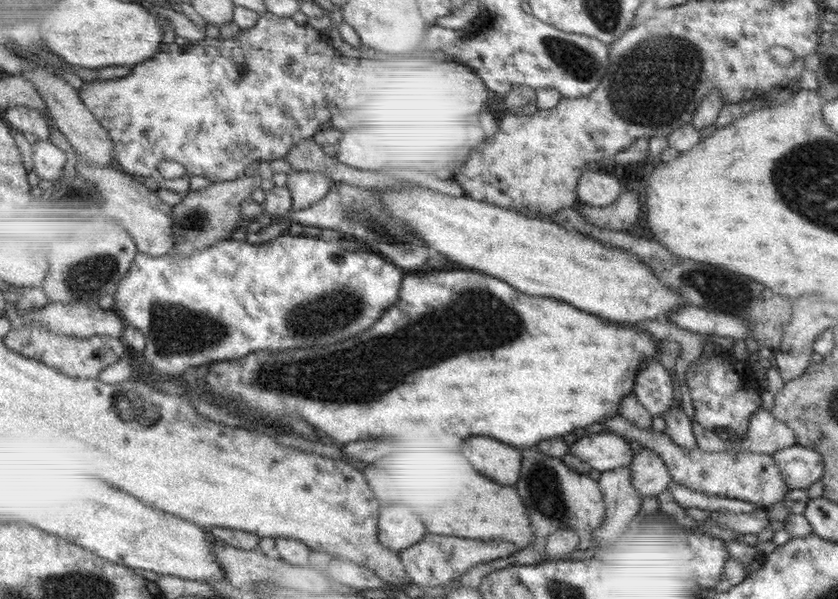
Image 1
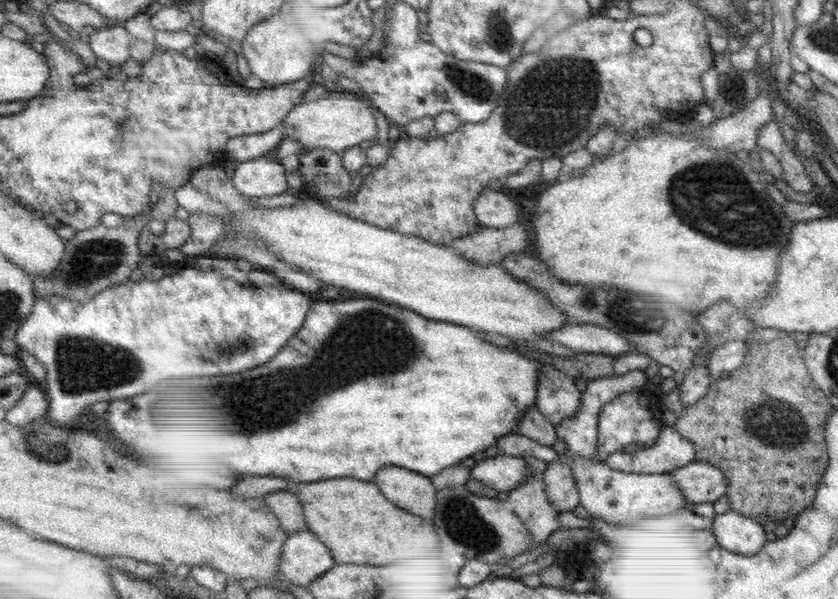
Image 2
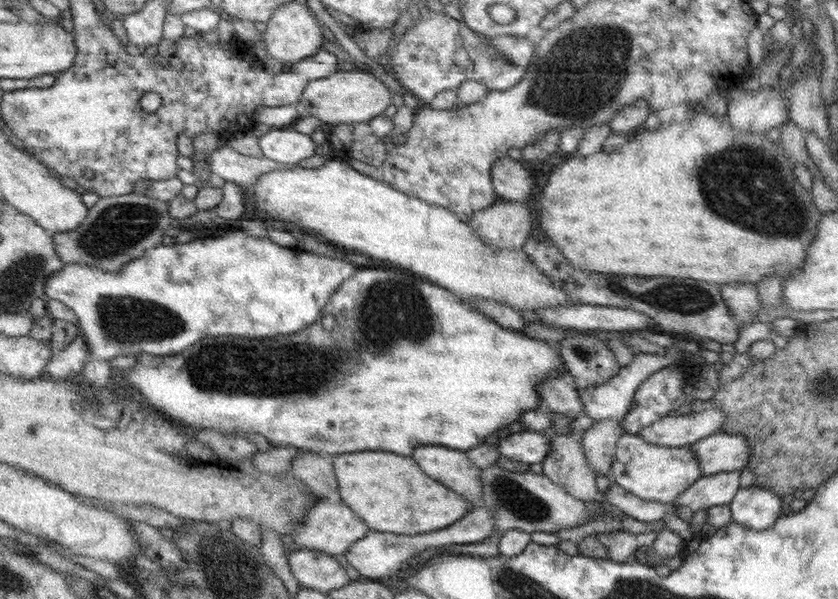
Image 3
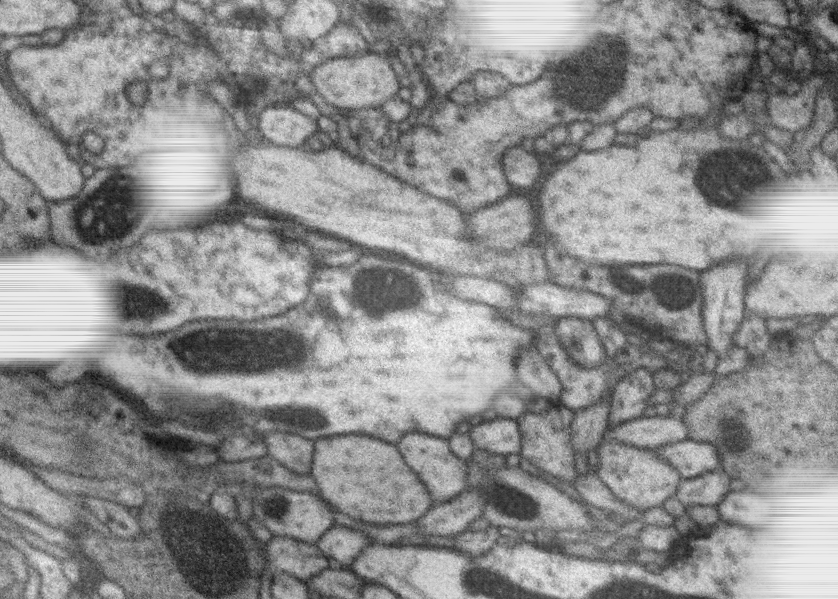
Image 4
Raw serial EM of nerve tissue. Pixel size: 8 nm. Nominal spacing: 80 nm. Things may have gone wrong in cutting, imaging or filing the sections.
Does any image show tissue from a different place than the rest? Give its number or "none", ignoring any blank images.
none

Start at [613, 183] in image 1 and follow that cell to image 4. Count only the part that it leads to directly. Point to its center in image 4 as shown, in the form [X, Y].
[522, 170]

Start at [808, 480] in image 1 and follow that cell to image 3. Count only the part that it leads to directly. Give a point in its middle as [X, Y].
[718, 454]

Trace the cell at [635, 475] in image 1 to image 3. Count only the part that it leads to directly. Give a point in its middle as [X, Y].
[599, 442]

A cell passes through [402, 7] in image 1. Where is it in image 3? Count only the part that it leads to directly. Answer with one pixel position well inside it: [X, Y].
[291, 36]

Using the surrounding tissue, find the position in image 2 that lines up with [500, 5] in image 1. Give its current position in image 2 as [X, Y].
[396, 31]

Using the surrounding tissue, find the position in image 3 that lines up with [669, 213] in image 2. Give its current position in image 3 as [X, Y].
[705, 201]

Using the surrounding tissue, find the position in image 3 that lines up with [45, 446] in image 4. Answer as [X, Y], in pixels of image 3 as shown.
[69, 465]

